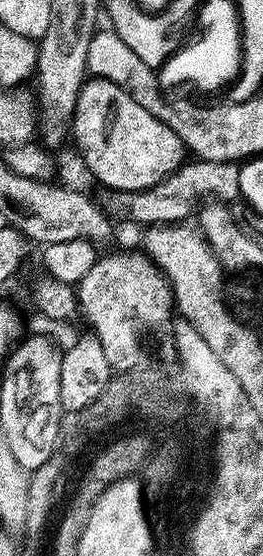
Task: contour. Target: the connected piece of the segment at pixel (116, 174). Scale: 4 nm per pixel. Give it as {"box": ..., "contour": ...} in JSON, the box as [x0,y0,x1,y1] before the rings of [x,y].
{"box":[71,77,187,191],"contour":[[[90,77],[81,87],[75,112],[71,123],[71,138],[77,141],[81,149],[81,158],[85,166],[105,185],[106,191],[111,190],[146,190],[159,180],[163,180],[171,172],[178,170],[187,158],[187,151],[179,136],[171,132],[147,108],[135,104],[135,100],[119,84],[111,84],[111,80]]]}

